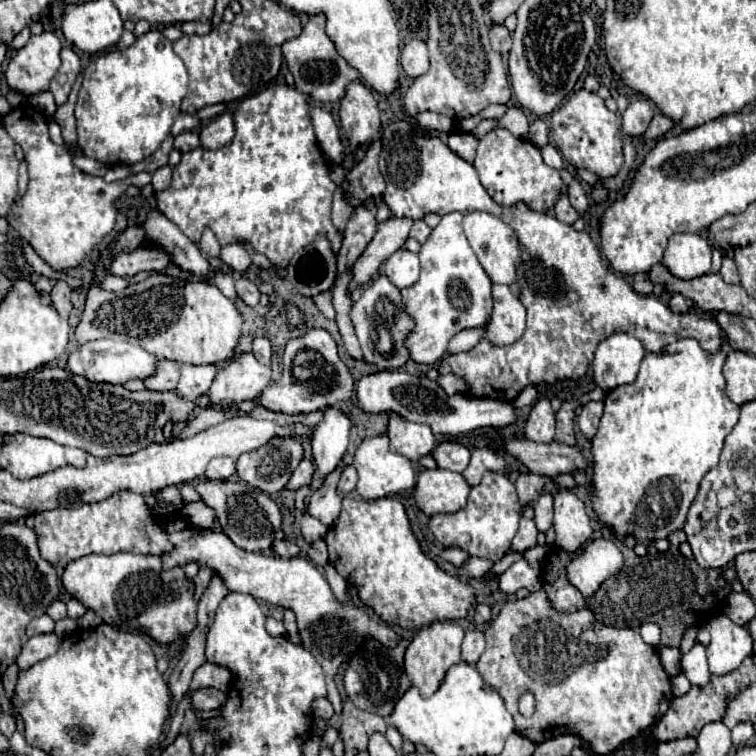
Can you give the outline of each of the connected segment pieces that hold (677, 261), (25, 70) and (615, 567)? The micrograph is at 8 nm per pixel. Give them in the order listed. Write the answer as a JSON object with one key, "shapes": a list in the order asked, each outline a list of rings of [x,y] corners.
{"shapes":[[[[676,233],[668,239],[662,263],[678,279],[696,279],[710,273],[712,247],[700,233]]],[[[50,31],[32,35],[8,63],[4,71],[6,83],[24,95],[46,91],[50,79],[60,67],[60,49],[60,39]]],[[[610,539],[590,541],[586,549],[578,553],[568,565],[570,583],[578,587],[584,597],[594,595],[594,591],[598,591],[604,579],[620,571],[622,561],[624,559],[614,541]]]]}

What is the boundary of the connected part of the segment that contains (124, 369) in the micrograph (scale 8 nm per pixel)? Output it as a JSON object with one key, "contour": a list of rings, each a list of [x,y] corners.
{"contour":[[[98,339],[98,341],[88,341],[70,353],[68,371],[82,375],[94,383],[124,385],[130,379],[148,379],[148,377],[156,375],[156,363],[158,361],[160,361],[158,355],[148,353],[146,349],[142,349],[138,345],[118,343],[112,339]]]}

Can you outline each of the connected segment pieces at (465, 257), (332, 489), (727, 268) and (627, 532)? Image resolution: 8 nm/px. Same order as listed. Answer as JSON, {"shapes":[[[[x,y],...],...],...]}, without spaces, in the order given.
{"shapes":[[[[458,211],[442,217],[418,253],[420,279],[400,291],[404,311],[414,321],[414,329],[404,337],[404,347],[416,363],[436,363],[458,331],[482,327],[492,315],[492,281],[462,233],[462,217]]],[[[340,467],[334,469],[326,481],[322,483],[320,489],[314,491],[314,495],[310,497],[308,501],[308,513],[316,519],[320,519],[324,525],[332,525],[332,513],[328,509],[334,509],[334,515],[340,513],[340,497],[336,493],[336,485],[338,485],[338,479],[340,479]]],[[[724,257],[722,261],[722,269],[720,269],[720,275],[726,283],[738,283],[738,269],[736,269],[736,263],[732,257]]],[[[680,339],[680,343],[672,343],[662,355],[646,353],[638,377],[606,393],[604,415],[596,435],[590,439],[594,489],[590,505],[598,519],[614,529],[618,539],[634,537],[648,543],[666,539],[670,533],[684,527],[698,485],[702,477],[718,465],[724,439],[738,423],[740,415],[740,407],[724,395],[724,359],[724,351],[710,355],[696,339]]]]}

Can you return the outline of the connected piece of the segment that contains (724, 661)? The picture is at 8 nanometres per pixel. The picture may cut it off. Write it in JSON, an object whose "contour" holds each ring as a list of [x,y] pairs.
{"contour":[[[718,615],[718,617],[710,619],[710,621],[706,621],[702,627],[712,635],[712,641],[708,645],[708,663],[710,663],[712,675],[724,675],[728,671],[734,671],[736,667],[740,667],[740,663],[748,655],[752,655],[752,643],[754,643],[754,639],[752,639],[750,631],[746,627],[734,625],[726,615]]]}

